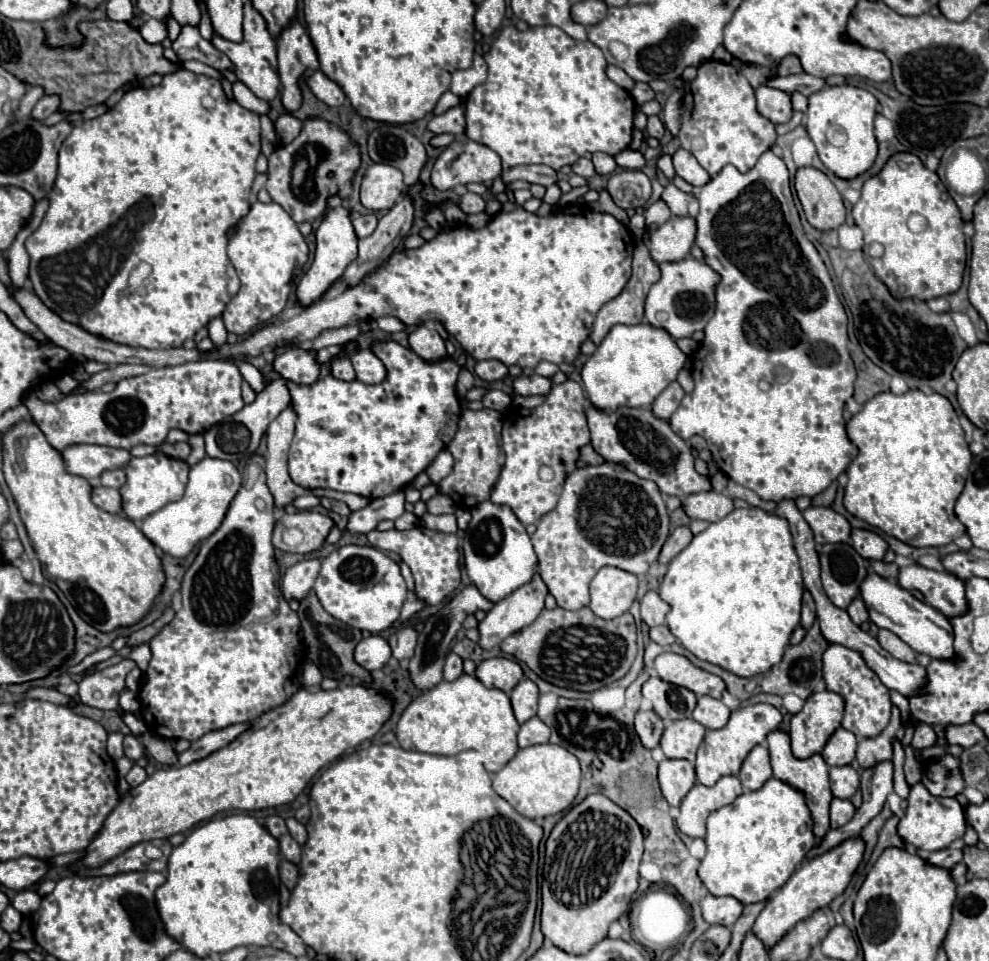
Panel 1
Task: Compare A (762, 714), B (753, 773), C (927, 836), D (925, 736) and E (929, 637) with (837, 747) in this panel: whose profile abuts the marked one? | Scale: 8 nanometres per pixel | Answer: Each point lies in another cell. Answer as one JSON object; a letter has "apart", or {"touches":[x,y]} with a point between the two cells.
{"A":"apart","B":"apart","C":"apart","D":"apart","E":"apart"}

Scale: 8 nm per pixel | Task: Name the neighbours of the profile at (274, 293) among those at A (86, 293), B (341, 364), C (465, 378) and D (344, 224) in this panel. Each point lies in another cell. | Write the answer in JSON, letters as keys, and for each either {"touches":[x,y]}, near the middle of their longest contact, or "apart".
{"A":{"touches":[231,261]},"B":"apart","C":"apart","D":{"touches":[298,278]}}

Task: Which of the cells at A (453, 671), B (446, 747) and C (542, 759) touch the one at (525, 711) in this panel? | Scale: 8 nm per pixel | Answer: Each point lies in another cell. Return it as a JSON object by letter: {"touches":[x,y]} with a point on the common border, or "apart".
{"A":"apart","B":{"touches":[512,710]},"C":"apart"}

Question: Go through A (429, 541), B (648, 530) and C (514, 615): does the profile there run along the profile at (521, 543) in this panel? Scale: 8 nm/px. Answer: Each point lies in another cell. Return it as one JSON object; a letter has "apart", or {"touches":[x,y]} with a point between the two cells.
{"A":{"touches":[460,557]},"B":{"touches":[534,553]},"C":{"touches":[516,589]}}

